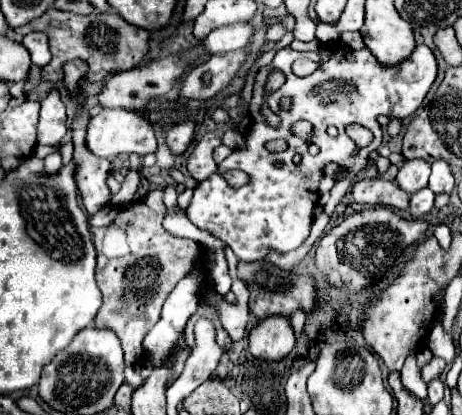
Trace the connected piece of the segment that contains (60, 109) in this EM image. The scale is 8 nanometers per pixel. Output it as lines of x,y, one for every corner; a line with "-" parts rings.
57,87
49,89
47,97
41,101
41,119
39,119
39,145
59,145
67,133
67,113

